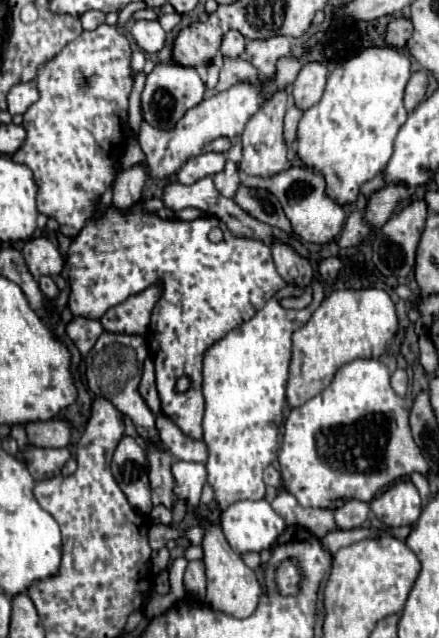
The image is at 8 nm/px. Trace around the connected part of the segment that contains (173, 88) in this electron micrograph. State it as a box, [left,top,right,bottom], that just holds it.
[143,60,205,130]

